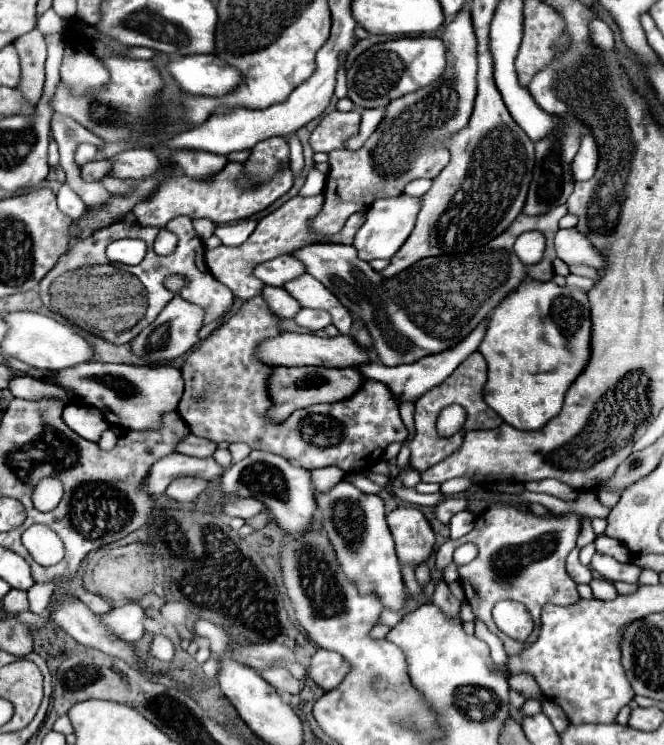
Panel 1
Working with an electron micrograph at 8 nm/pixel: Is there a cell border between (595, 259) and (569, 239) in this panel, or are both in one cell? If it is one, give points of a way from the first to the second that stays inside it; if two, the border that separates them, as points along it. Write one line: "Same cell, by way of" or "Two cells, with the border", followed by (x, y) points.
Same cell, by way of (581, 249)

